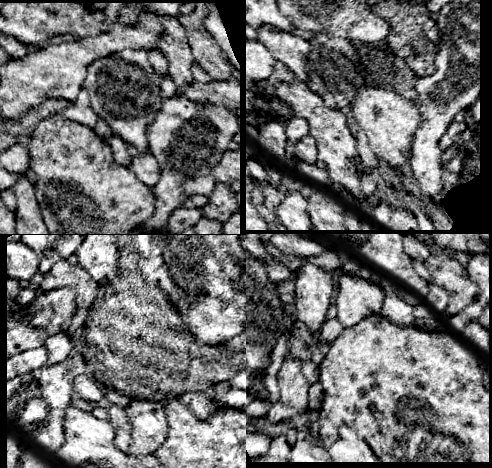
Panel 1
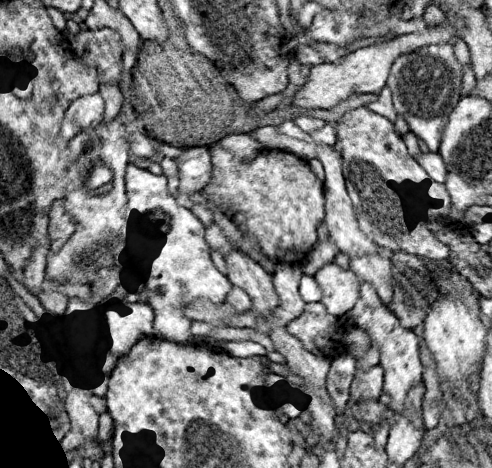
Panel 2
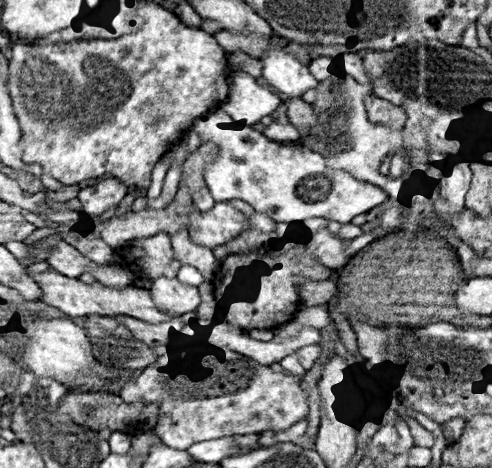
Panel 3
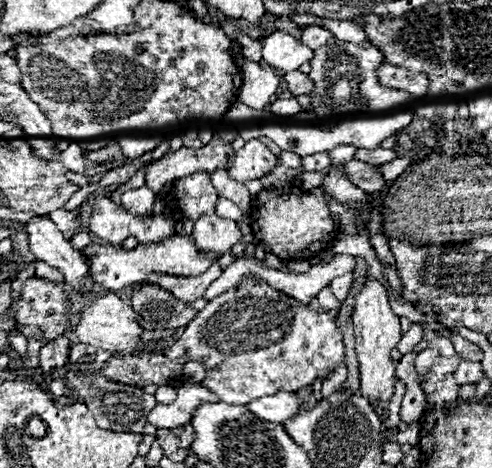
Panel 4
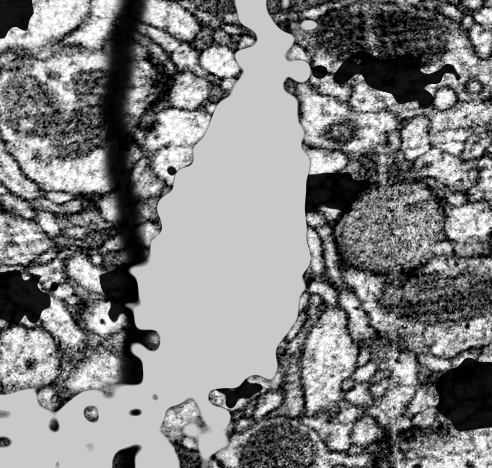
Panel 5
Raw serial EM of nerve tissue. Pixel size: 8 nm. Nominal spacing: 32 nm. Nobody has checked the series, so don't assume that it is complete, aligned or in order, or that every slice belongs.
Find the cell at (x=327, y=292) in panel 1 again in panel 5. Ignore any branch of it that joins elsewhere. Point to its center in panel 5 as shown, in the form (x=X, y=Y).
(x=223, y=63)

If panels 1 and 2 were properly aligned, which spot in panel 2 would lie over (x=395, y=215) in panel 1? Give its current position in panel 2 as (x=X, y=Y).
(x=455, y=448)

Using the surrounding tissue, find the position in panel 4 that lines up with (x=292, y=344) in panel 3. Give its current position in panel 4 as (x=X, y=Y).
(x=328, y=273)

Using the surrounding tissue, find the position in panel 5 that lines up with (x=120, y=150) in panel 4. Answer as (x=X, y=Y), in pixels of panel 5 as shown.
(x=97, y=214)

